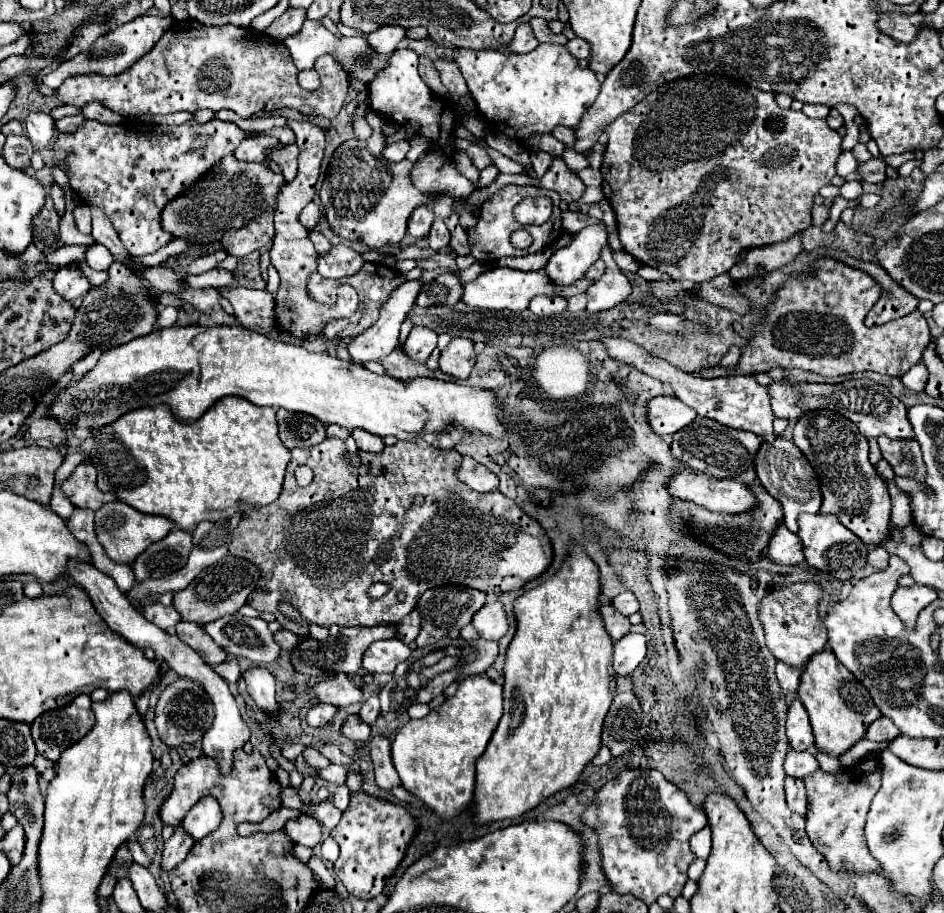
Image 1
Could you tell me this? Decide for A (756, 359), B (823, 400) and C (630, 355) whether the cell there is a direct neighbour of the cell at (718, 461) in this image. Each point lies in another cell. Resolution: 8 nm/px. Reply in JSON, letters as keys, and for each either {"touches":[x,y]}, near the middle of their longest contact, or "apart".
{"A":"apart","B":"apart","C":{"touches":[733,427]}}

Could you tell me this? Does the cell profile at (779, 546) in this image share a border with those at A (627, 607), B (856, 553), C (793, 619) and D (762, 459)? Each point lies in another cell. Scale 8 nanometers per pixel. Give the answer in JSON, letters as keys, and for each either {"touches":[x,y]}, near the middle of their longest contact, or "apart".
{"A":"apart","B":{"touches":[801,546]},"C":"apart","D":{"touches":[787,528]}}

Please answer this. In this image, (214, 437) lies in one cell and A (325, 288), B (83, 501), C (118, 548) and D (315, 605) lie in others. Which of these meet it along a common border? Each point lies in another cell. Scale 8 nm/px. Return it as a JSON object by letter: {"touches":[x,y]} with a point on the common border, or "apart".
{"A":"apart","B":{"touches":[96,479]},"C":{"touches":[147,514]},"D":{"touches":[280,489]}}

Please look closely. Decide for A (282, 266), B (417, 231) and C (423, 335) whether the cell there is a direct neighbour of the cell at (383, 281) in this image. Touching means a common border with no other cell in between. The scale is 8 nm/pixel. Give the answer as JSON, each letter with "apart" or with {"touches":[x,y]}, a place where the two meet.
{"A":{"touches":[346,317]},"B":"apart","C":"apart"}

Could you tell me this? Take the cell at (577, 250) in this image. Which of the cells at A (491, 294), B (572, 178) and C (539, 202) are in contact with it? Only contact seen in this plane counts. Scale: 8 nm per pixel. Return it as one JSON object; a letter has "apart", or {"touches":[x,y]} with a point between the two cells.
{"A":{"touches":[550,277]},"B":"apart","C":"apart"}

